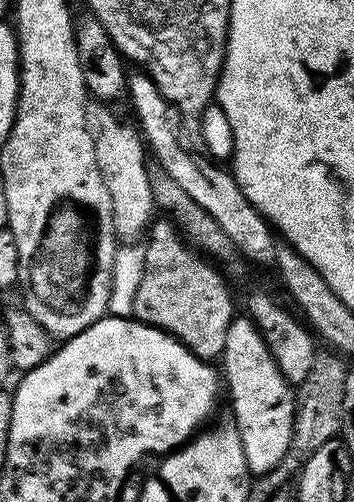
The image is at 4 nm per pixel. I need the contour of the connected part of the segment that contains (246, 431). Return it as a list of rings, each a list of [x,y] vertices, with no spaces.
[[[235,317],[227,329],[227,341],[219,356],[223,383],[233,406],[232,422],[237,425],[243,457],[247,457],[250,476],[266,475],[287,453],[293,436],[293,413],[297,409],[295,387],[283,377],[279,365],[267,349],[267,341],[248,317]]]

